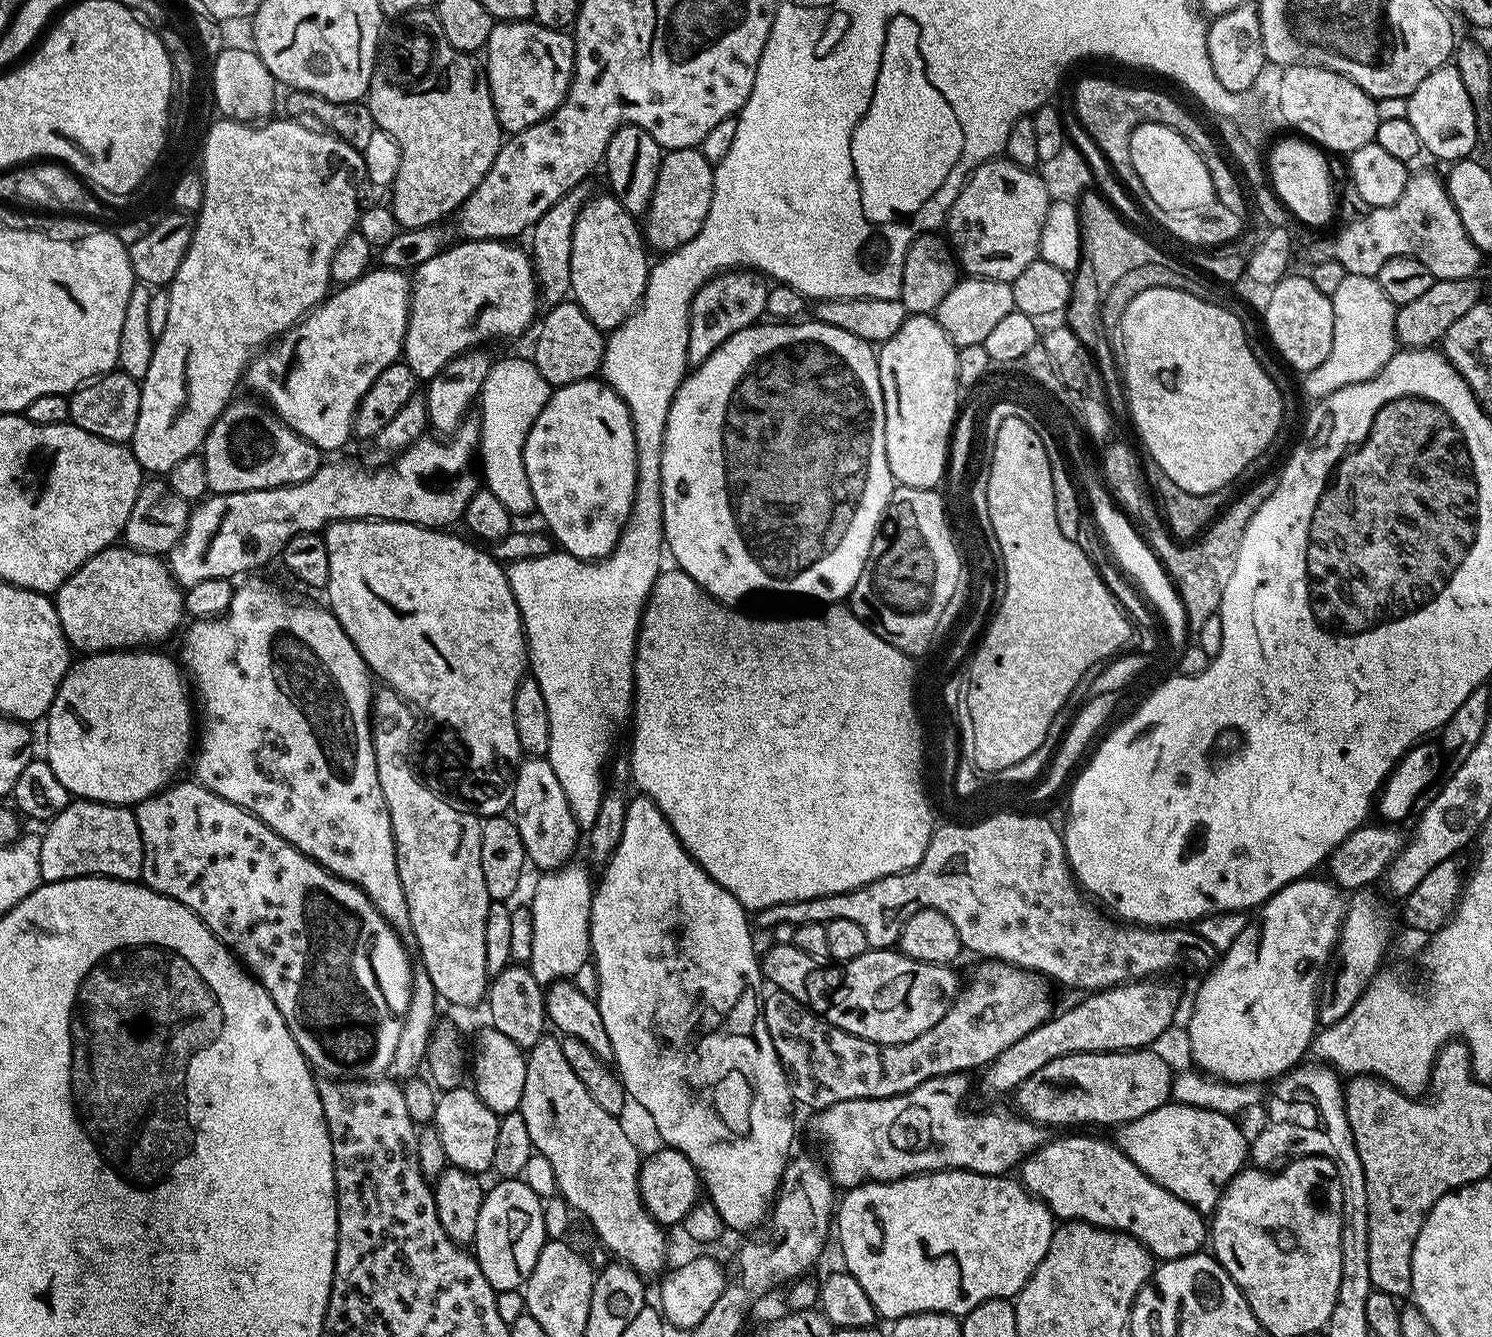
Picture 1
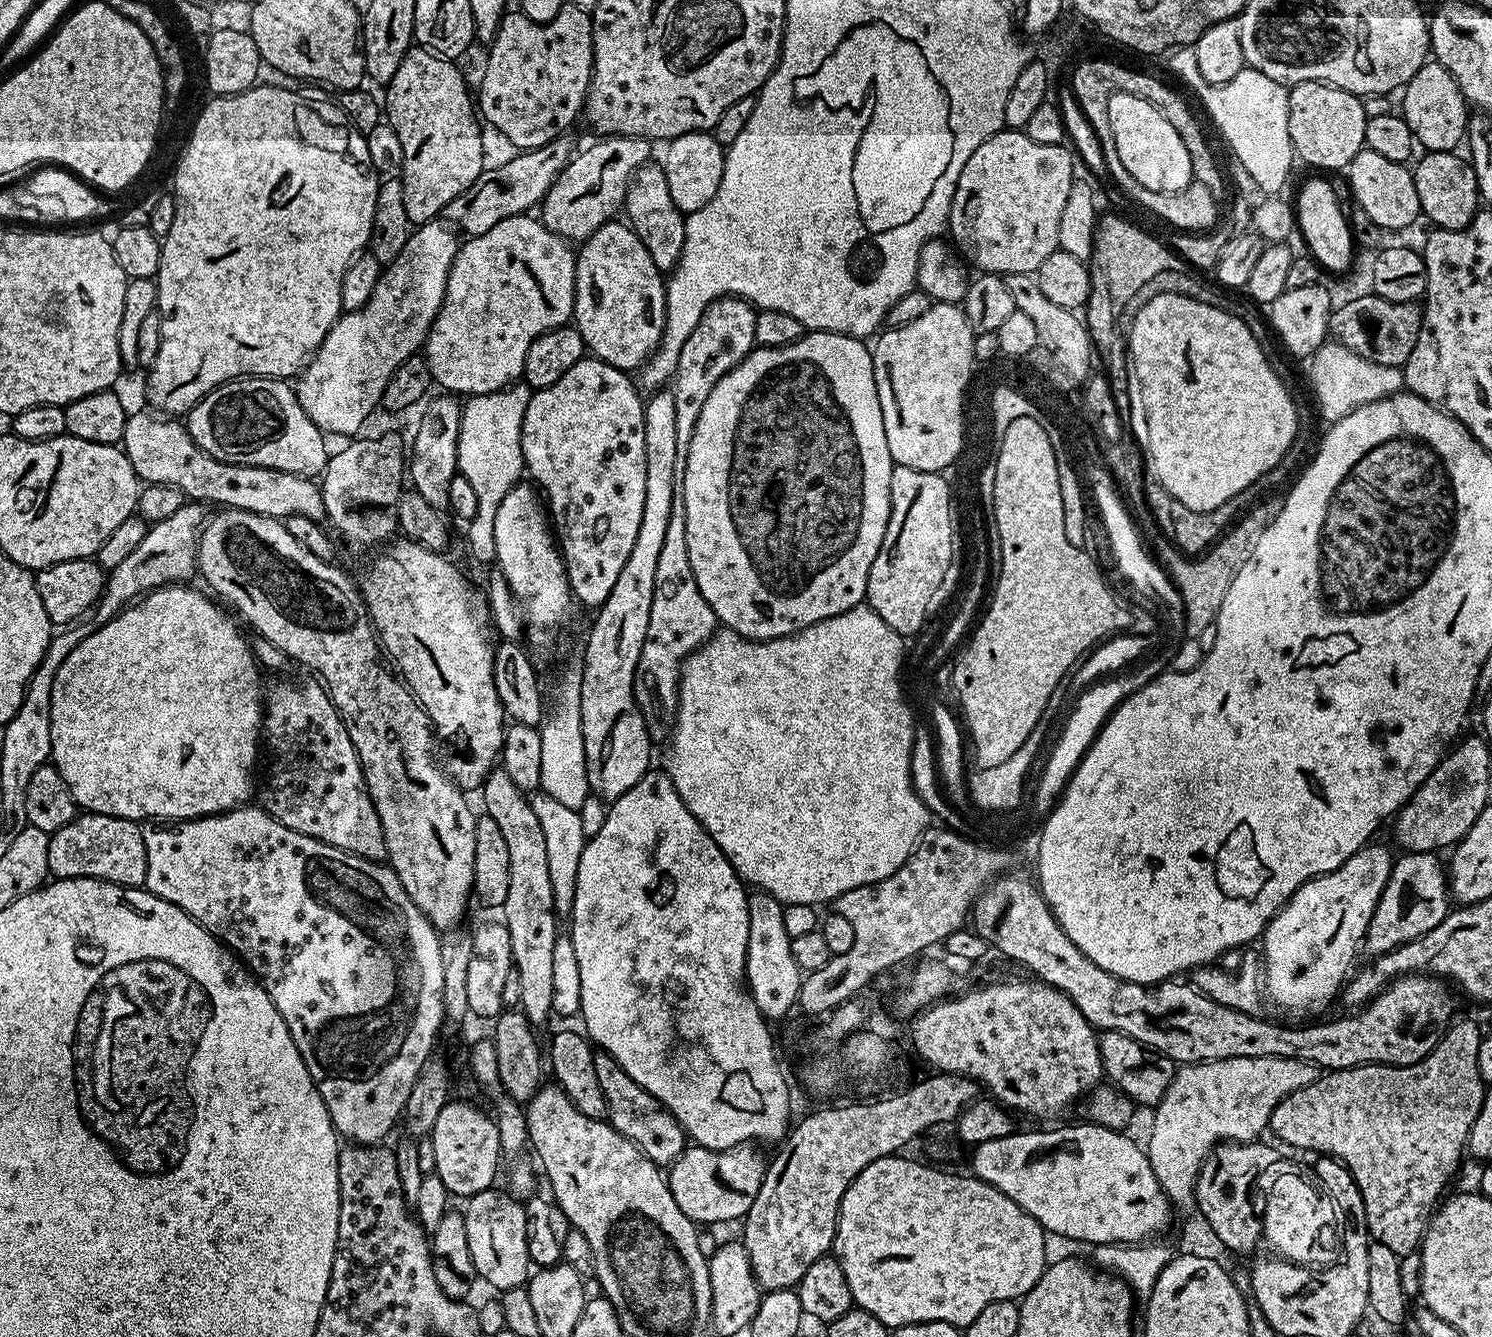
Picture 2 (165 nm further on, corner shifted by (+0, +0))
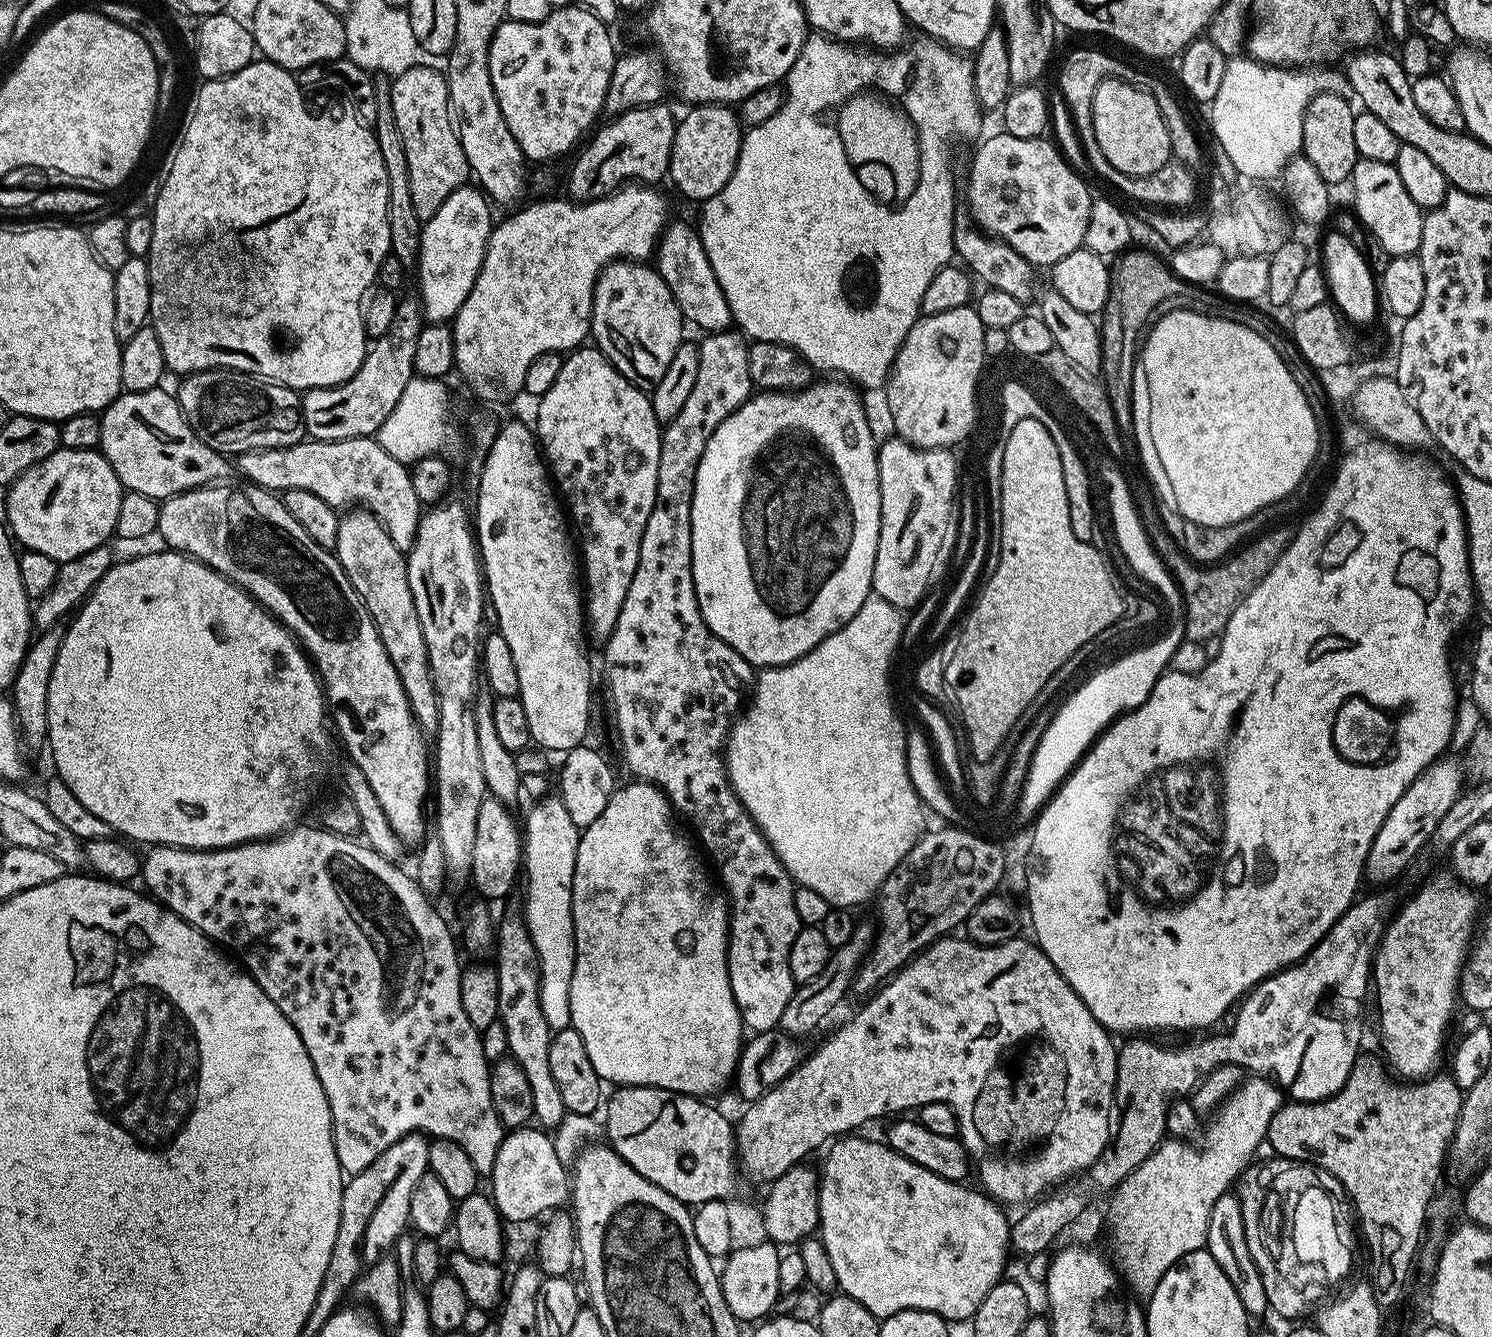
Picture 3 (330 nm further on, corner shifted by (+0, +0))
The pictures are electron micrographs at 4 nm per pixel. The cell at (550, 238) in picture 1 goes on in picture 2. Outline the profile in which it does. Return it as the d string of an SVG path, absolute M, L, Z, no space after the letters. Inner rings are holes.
M605 135L585 152L577 151L568 165L558 174L554 186L538 206L538 219L553 232L569 242L583 242L594 235L603 224L621 215L624 199L634 174L649 163L653 145L643 136Z

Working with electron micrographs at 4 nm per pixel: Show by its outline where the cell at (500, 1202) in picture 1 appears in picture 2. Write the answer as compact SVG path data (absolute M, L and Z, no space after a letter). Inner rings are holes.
M491 1187L467 1197L468 1209L463 1209L462 1215L466 1222L466 1239L470 1241L470 1258L474 1258L476 1274L481 1281L489 1280L499 1290L519 1288L530 1276L528 1212L516 1196L507 1191L496 1191L495 1187Z

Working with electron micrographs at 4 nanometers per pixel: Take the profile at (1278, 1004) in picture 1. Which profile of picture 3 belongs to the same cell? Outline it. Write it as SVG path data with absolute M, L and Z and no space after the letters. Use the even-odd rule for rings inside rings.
M1445 754L1426 766L1426 770L1422 770L1422 774L1418 774L1418 778L1406 786L1406 794L1394 802L1394 810L1390 810L1386 822L1382 822L1368 851L1368 861L1364 864L1365 877L1376 884L1384 884L1394 879L1415 856L1419 857L1422 850L1428 847L1428 840L1438 822L1442 822L1442 817L1460 797L1465 784L1466 773L1459 755Z

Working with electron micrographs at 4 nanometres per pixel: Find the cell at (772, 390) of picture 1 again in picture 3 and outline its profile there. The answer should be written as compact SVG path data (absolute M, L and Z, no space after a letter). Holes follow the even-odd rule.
M828 378L825 384L813 382L801 392L762 392L757 391L748 397L748 401L706 442L706 450L698 462L694 498L692 499L692 577L698 606L706 626L722 642L726 642L753 669L777 668L786 666L802 658L818 642L838 631L847 620L858 614L858 606L873 595L872 579L874 562L878 554L880 537L880 487L878 486L878 440L872 437L872 428L868 425L868 416L864 413L861 393L851 383Z

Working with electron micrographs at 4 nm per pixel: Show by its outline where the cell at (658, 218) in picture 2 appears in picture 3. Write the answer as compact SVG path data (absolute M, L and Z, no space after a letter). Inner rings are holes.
M676 219L669 223L656 244L654 267L666 286L670 286L670 294L674 294L678 310L691 327L693 324L701 328L704 334L727 332L733 327L732 311L726 302L726 294L722 294L722 286L718 286L714 266L710 266L710 258L706 258L706 246L702 246L700 233L693 225L691 228L686 221Z

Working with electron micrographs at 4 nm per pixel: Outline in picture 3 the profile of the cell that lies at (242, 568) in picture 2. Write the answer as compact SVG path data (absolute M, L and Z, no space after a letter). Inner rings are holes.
M217 482L214 484L207 484L205 488L195 488L194 490L190 490L189 492L180 492L176 496L172 496L170 499L163 501L160 506L160 513L158 514L158 536L161 536L162 539L165 540L167 547L171 549L173 552L183 552L185 556L191 556L193 560L200 560L206 565L208 568L213 568L216 572L221 572L226 579L229 580L232 584L236 584L238 587L242 589L244 592L249 592L251 596L261 604L261 606L267 610L267 612L274 617L274 619L279 620L281 624L284 625L285 628L288 629L289 632L292 633L293 636L296 637L297 640L300 642L300 647L304 649L307 653L308 659L312 661L318 675L320 678L320 683L324 686L324 699L328 705L328 710L330 713L330 720L331 723L334 725L335 731L338 733L340 731L340 736L344 739L344 744L348 747L348 757L347 759L358 766L358 770L362 770L362 774L366 774L366 782L370 782L370 787L374 790L374 795L378 798L378 803L382 806L382 810L386 814L386 818L390 822L390 826L392 827L393 834L396 835L396 839L403 842L405 845L413 844L413 846L419 845L421 841L425 837L426 833L426 826L424 826L424 799L429 799L430 796L430 748L424 745L424 741L426 741L426 736L423 732L420 731L419 725L416 724L415 716L411 712L410 702L407 701L406 692L402 688L402 682L399 681L398 672L390 662L390 657L386 654L386 648L382 646L382 638L378 634L378 630L374 626L374 622L370 618L370 614L366 610L366 606L362 602L362 598L357 594L354 590L354 586L350 582L350 578L344 571L342 570L342 566L336 560L335 555L329 549L323 548L322 546L318 546L318 542L314 542L314 538L310 538L310 534L306 534L306 530L302 530L302 526L298 526L298 522L294 522L294 518L290 518L290 510L286 510L286 506L284 505L283 499L275 491L268 491L264 488L259 488L253 483L249 482L240 482L242 484L238 485L235 488L234 485L228 484L229 482Z

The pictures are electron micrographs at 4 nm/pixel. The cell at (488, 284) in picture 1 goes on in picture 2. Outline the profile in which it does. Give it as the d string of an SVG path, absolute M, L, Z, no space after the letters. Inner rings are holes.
M525 214L523 216L511 216L502 222L498 222L498 226L492 227L491 230L486 230L486 234L467 237L456 249L456 257L452 259L452 265L448 271L442 306L430 326L428 336L424 339L422 355L424 359L428 361L433 381L435 381L439 387L441 384L441 386L444 387L441 389L443 389L445 393L455 394L460 398L481 396L482 394L490 394L491 392L501 392L502 389L517 383L524 375L526 350L530 350L530 346L542 334L546 334L555 328L565 327L565 325L573 319L572 307L575 301L576 252L574 251L573 245L562 237L555 236L550 230L546 230L546 226L540 223L535 215Z

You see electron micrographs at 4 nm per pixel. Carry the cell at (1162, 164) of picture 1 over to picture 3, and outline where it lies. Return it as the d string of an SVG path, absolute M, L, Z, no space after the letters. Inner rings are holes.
M1106 79L1098 86L1093 98L1093 126L1094 138L1098 140L1098 146L1102 148L1106 160L1110 162L1110 166L1114 166L1114 170L1122 174L1149 176L1154 174L1154 170L1162 170L1162 166L1173 159L1170 134L1166 130L1158 102L1154 102L1150 94L1125 84L1123 80Z

